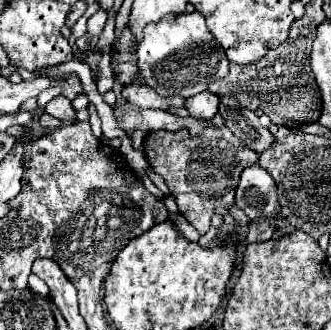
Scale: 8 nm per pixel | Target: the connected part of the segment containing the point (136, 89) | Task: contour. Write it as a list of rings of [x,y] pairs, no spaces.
[[[129,85],[123,89],[123,97],[139,107],[153,107],[153,109],[169,109],[169,107],[183,107],[185,99],[181,97],[161,97],[147,85]]]

